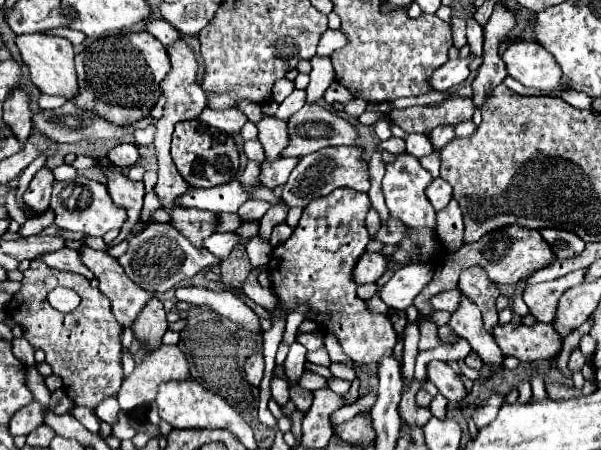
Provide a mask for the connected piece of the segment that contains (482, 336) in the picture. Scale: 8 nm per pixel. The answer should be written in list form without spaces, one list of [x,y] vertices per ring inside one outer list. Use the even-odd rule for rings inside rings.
[[[463,295],[463,307],[459,307],[455,315],[451,315],[449,325],[455,333],[469,341],[471,351],[475,351],[481,357],[481,361],[493,369],[493,373],[503,369],[503,353],[499,351],[493,335],[483,327],[479,307],[475,307],[471,299]]]

